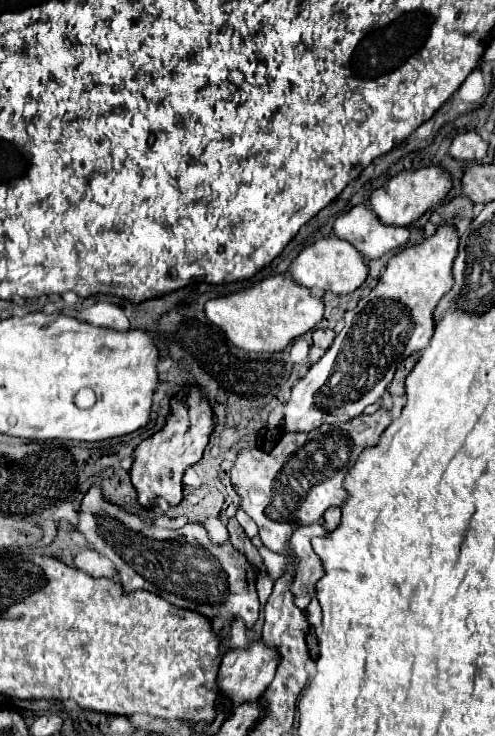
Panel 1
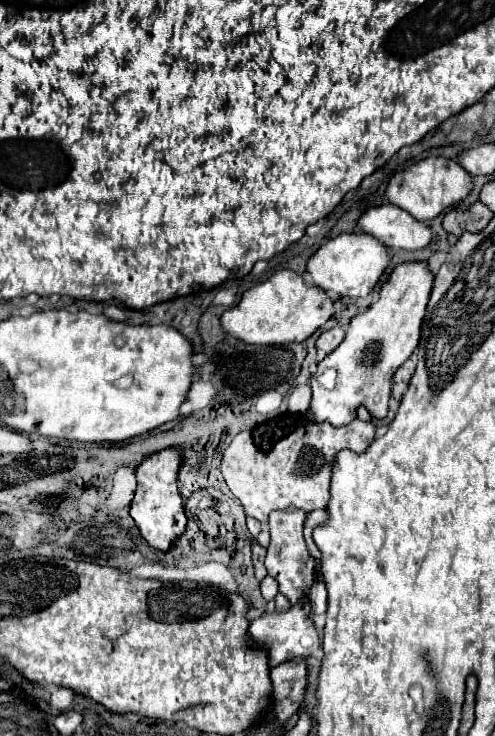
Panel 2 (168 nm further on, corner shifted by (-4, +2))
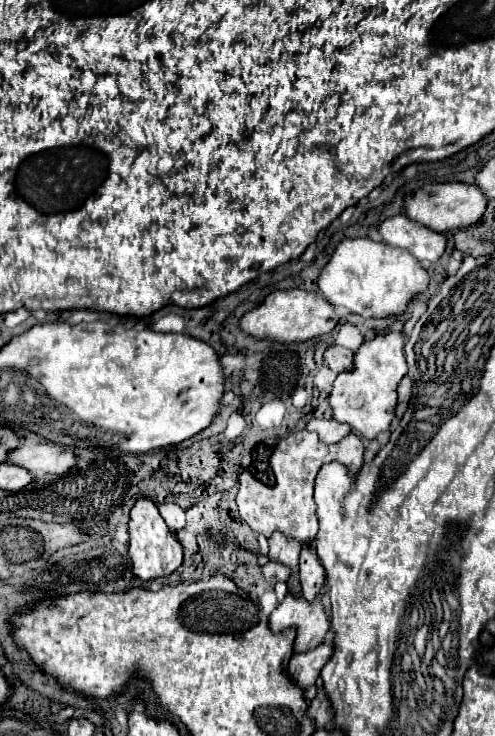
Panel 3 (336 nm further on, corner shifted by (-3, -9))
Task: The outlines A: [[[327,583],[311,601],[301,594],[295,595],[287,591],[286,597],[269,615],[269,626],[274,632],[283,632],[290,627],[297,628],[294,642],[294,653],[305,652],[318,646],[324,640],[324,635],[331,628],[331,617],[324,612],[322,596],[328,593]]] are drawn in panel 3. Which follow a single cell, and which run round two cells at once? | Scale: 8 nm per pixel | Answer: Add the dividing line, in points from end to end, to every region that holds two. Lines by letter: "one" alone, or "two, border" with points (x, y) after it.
A: one

